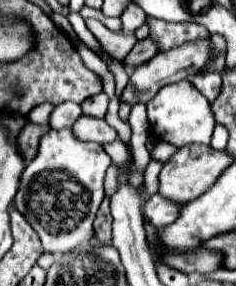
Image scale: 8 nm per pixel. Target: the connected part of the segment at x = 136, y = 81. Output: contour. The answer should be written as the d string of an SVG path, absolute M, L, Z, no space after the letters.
M188 42L186 46L178 46L176 50L168 50L164 54L156 54L154 58L150 58L150 62L144 62L142 66L138 66L126 88L122 90L122 96L120 96L120 102L128 104L128 106L134 106L138 102L148 102L152 100L154 92L162 86L162 84L174 84L174 82L180 82L184 78L192 78L194 74L198 74L198 70L210 60L210 42Z

